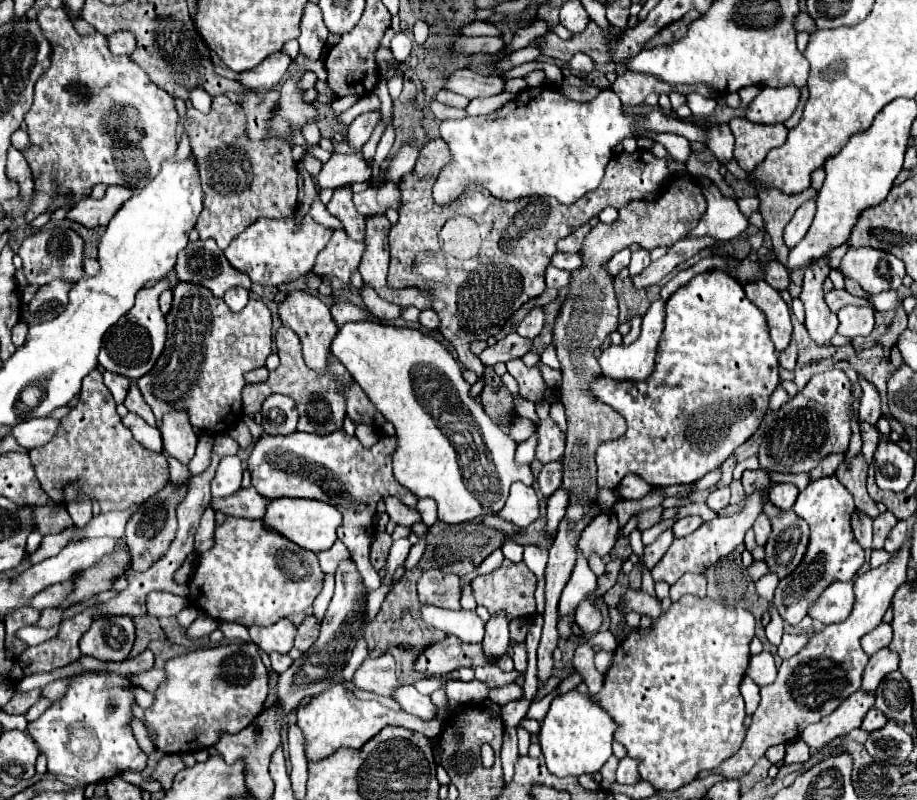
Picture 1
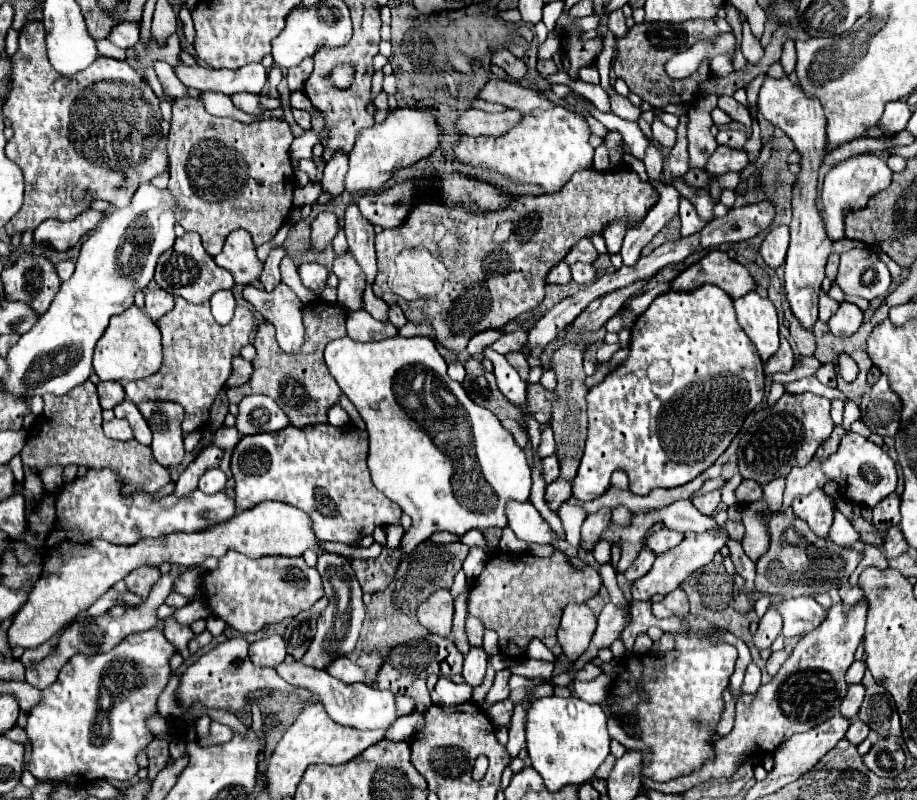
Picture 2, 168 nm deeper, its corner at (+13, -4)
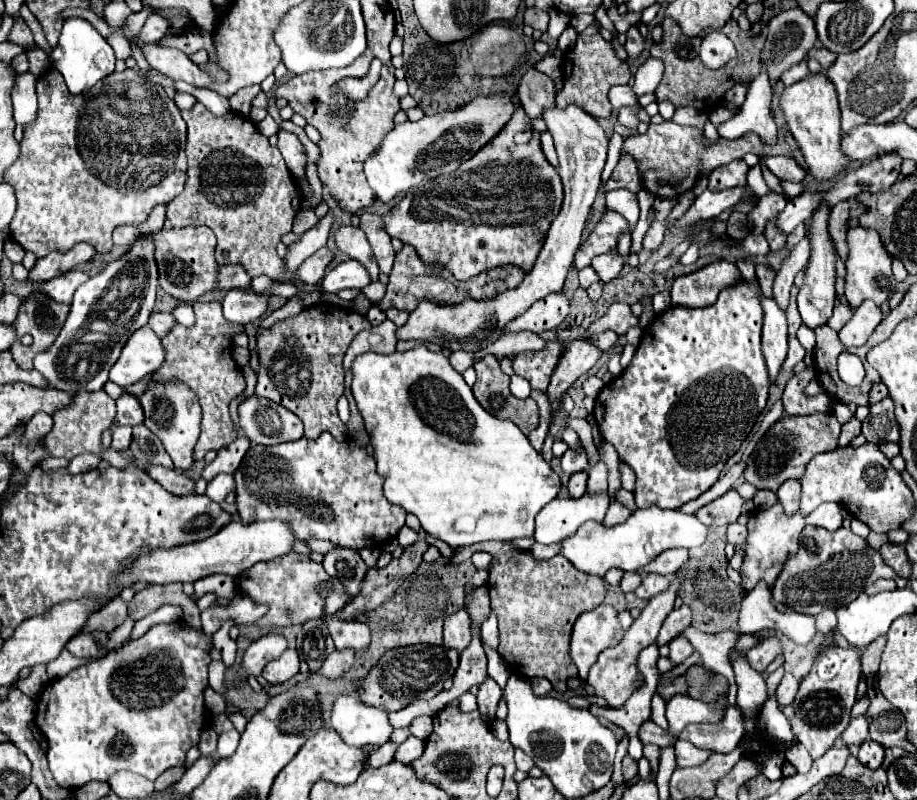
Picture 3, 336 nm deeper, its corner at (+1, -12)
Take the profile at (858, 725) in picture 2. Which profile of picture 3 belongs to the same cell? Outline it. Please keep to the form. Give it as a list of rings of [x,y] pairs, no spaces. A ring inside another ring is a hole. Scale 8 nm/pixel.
[[[865,740],[861,746],[859,746],[859,754],[857,758],[869,766],[869,768],[879,768],[881,762],[883,762],[883,748],[881,744],[873,742],[873,740]]]

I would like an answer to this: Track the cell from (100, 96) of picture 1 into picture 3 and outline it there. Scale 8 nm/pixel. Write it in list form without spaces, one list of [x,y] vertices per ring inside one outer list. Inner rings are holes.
[[[47,68],[47,72],[37,78],[37,98],[39,98],[37,118],[23,128],[25,130],[25,136],[23,136],[23,142],[21,142],[21,154],[5,170],[5,176],[3,176],[3,180],[9,182],[15,188],[15,196],[17,196],[17,212],[15,212],[15,216],[11,220],[11,224],[13,224],[11,236],[27,252],[33,252],[37,258],[43,258],[43,256],[47,256],[53,250],[67,252],[77,240],[89,240],[89,244],[93,244],[97,248],[97,252],[107,252],[113,246],[111,232],[117,226],[145,222],[155,204],[163,204],[163,202],[167,204],[167,202],[171,202],[177,194],[181,194],[183,184],[185,184],[185,142],[187,142],[187,128],[185,128],[185,122],[181,118],[179,108],[175,106],[175,102],[165,94],[165,90],[159,84],[151,84],[141,72],[127,68],[123,72],[113,72],[105,80],[97,82],[93,86],[93,100],[89,100],[87,96],[89,94],[71,94],[67,90],[65,82],[63,82],[63,76],[55,68]]]

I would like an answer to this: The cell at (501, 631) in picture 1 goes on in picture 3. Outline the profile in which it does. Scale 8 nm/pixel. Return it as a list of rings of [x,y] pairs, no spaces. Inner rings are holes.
[[[487,676],[487,680],[483,684],[479,684],[479,692],[477,692],[479,712],[481,712],[481,716],[485,716],[485,722],[491,722],[495,718],[499,698],[501,698],[501,688],[497,686],[497,682],[491,676]]]

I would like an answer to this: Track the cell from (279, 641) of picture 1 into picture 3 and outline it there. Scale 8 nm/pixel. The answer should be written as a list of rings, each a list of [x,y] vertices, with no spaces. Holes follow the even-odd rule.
[[[287,648],[277,660],[271,660],[263,668],[263,678],[271,684],[277,684],[277,682],[287,682],[297,672],[299,672],[299,656],[295,650]]]

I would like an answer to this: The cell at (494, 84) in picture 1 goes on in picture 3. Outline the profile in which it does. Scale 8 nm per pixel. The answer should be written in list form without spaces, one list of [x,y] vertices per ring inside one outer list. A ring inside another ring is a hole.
[[[577,106],[545,108],[541,118],[545,120],[547,130],[555,140],[555,150],[559,156],[559,176],[563,180],[565,198],[563,198],[561,212],[551,222],[545,246],[539,252],[535,266],[525,276],[521,286],[517,286],[515,290],[503,292],[503,296],[497,296],[495,300],[489,300],[489,302],[465,300],[459,306],[439,306],[439,304],[423,300],[409,314],[407,324],[397,328],[399,340],[427,340],[427,342],[435,342],[447,350],[481,350],[499,338],[501,328],[509,320],[513,320],[513,316],[519,316],[521,312],[525,312],[525,308],[529,308],[533,302],[545,298],[547,294],[561,292],[567,272],[573,264],[573,252],[581,244],[581,234],[583,234],[583,226],[585,226],[589,208],[591,208],[597,188],[601,184],[601,170],[605,166],[609,138],[605,136],[605,132],[597,124],[597,120]]]

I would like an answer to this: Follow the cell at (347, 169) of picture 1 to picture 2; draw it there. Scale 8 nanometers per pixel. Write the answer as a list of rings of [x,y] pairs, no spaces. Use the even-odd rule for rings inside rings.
[[[413,108],[391,110],[383,122],[365,128],[357,134],[355,146],[349,156],[349,172],[345,178],[345,188],[349,192],[357,192],[357,190],[369,192],[369,190],[383,188],[383,184],[397,170],[429,158],[431,152],[439,148],[441,138],[443,138],[443,130],[433,114],[413,110]]]

